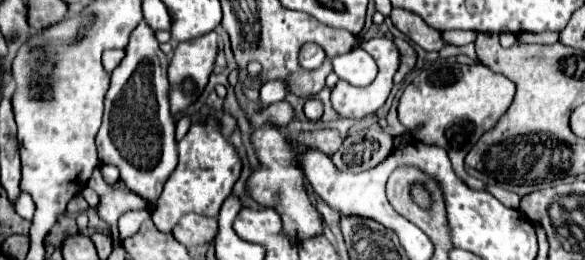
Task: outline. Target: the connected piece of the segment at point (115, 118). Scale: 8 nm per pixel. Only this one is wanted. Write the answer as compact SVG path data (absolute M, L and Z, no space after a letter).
M142 21L130 35L124 61L112 73L110 89L104 99L102 125L96 135L100 163L116 165L120 169L120 179L128 189L152 203L150 211L156 209L156 199L178 165L174 141L176 123L168 105L166 69L168 59L160 51L152 27Z

